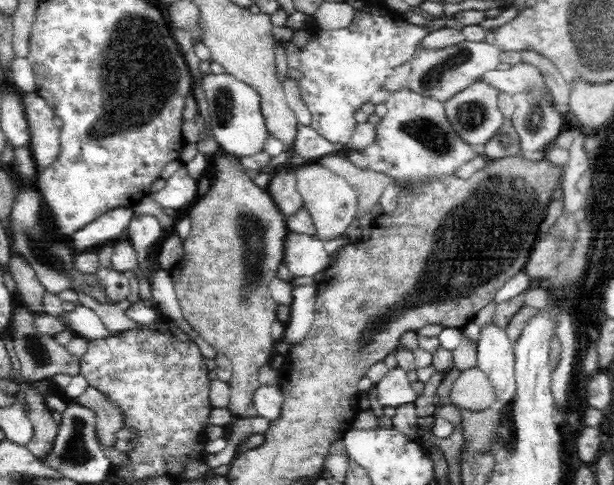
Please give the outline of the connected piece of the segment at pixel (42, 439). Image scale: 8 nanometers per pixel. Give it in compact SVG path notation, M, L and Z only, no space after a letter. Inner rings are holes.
M51 379L39 380L22 387L27 403L27 417L33 424L33 437L25 447L37 459L43 459L51 453L58 424L51 416L52 412L46 408L44 397L47 392L55 390Z

